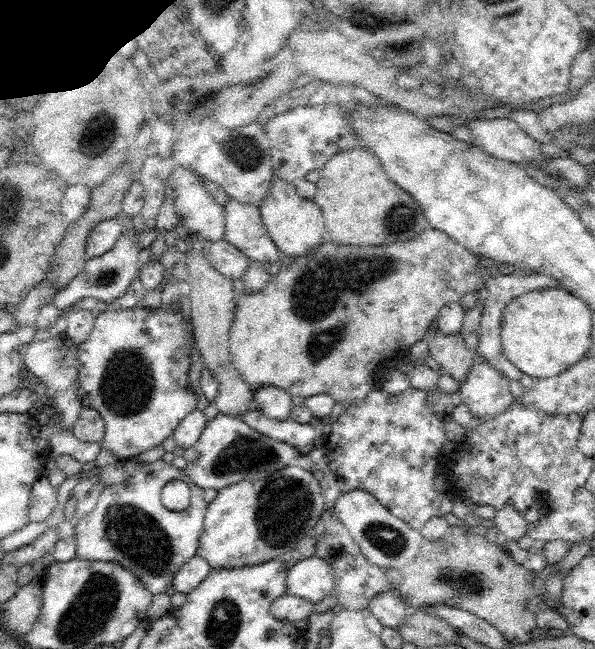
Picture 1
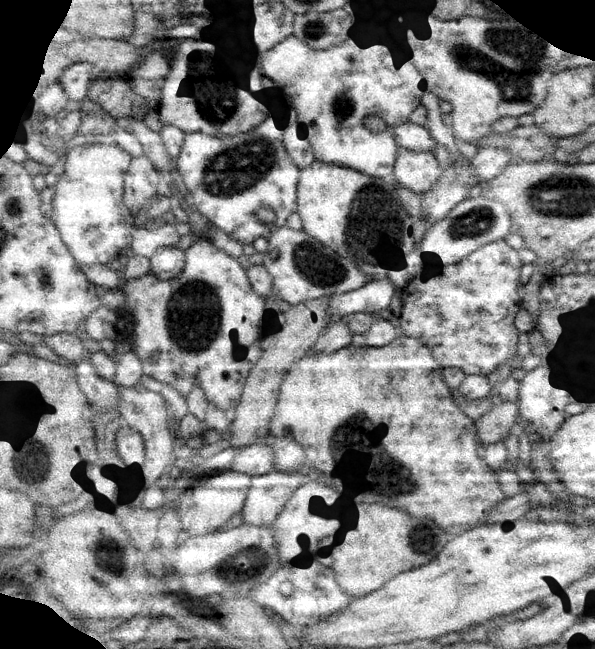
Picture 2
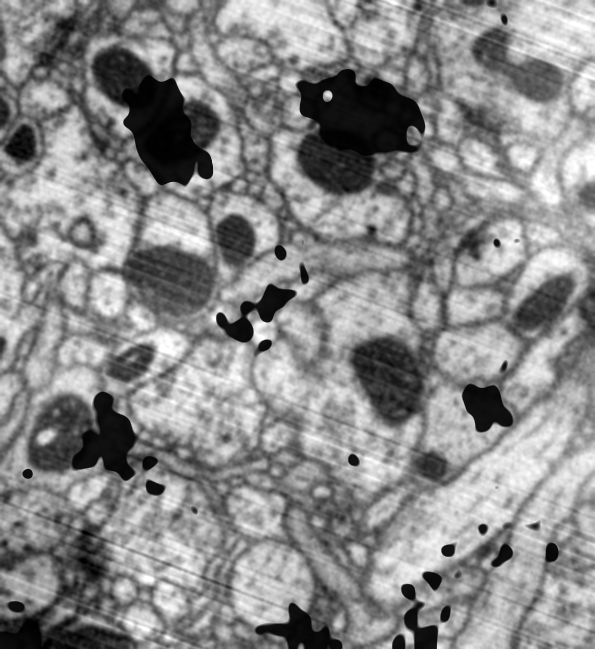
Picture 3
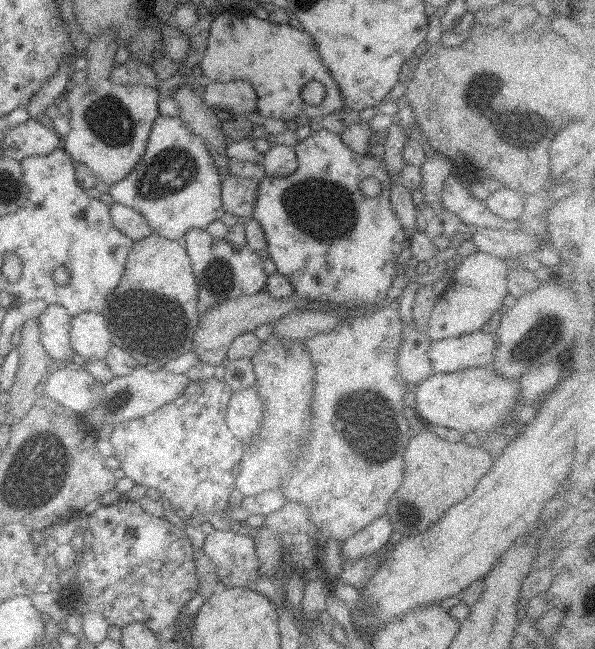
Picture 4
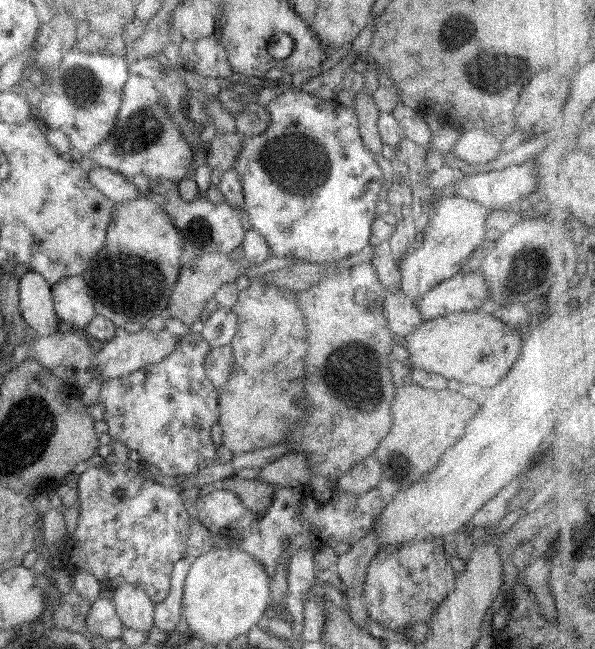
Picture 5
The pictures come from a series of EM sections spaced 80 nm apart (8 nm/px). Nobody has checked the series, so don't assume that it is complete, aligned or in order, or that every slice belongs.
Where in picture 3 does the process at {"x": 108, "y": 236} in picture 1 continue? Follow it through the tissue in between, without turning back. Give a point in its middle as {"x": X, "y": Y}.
{"x": 477, "y": 156}

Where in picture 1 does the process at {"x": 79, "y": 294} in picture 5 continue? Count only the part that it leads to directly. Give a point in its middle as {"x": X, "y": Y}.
{"x": 312, "y": 578}

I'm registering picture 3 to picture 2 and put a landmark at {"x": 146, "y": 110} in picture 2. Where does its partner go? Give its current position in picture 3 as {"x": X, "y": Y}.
{"x": 170, "y": 25}

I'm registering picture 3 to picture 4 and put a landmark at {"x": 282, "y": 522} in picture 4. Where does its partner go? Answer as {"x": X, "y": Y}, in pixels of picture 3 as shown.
{"x": 310, "y": 476}

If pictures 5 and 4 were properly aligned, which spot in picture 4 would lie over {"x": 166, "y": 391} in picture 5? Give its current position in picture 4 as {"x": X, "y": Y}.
{"x": 184, "y": 431}

